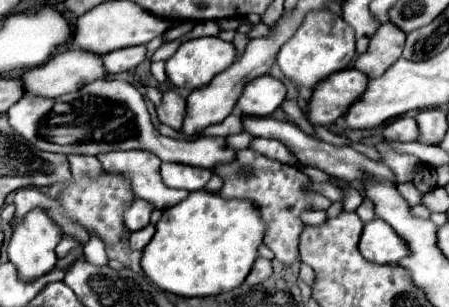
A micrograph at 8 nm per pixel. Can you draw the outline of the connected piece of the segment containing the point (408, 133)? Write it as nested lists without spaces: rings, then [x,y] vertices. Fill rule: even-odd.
[[[401,116],[397,120],[393,120],[391,124],[387,124],[383,128],[383,136],[387,140],[403,140],[403,142],[411,142],[419,138],[419,126],[417,120],[413,116]]]

